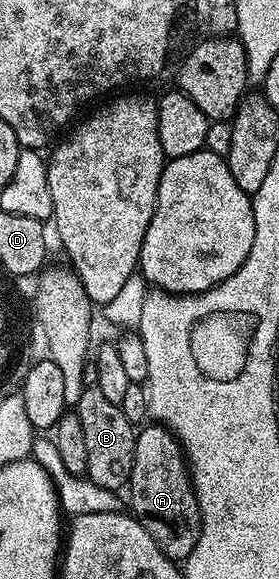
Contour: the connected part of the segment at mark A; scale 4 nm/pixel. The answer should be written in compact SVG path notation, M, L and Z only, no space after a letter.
M150 422L135 435L129 492L129 511L138 517L144 530L152 534L156 546L160 546L160 550L164 550L170 560L186 561L188 554L196 550L196 542L202 533L202 519L194 484L190 480L186 453L182 451L181 444L169 428Z

